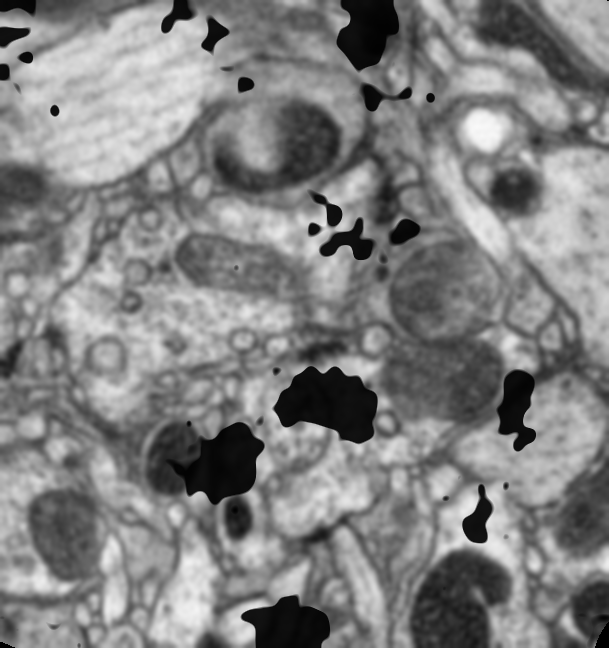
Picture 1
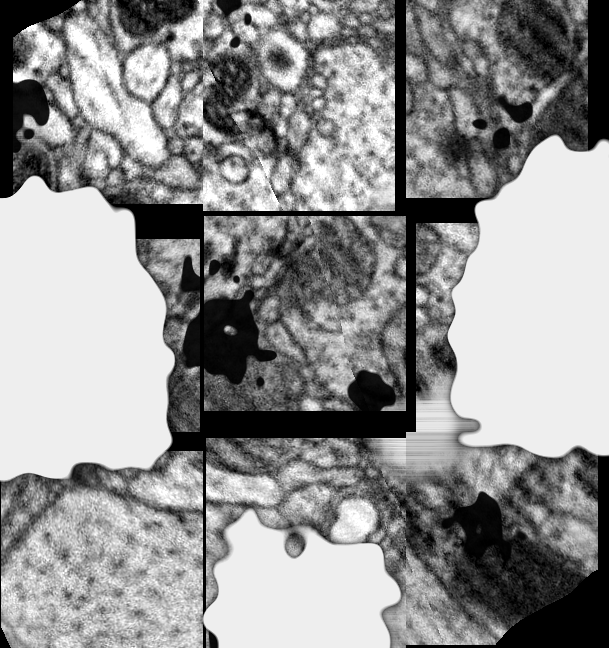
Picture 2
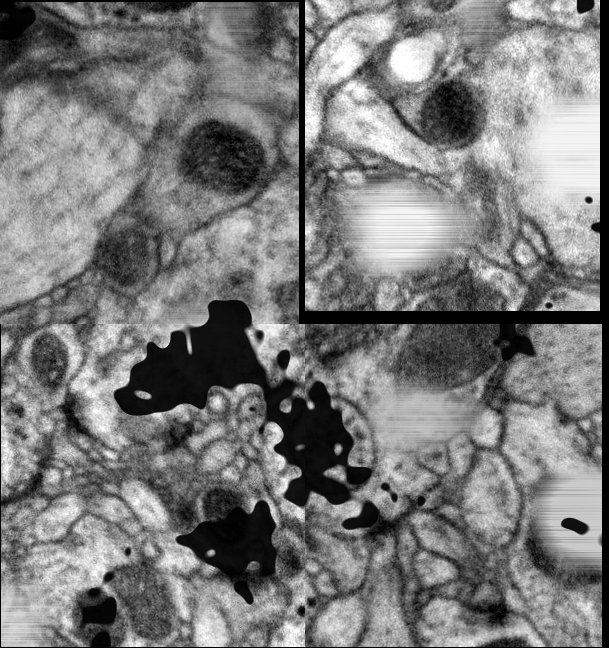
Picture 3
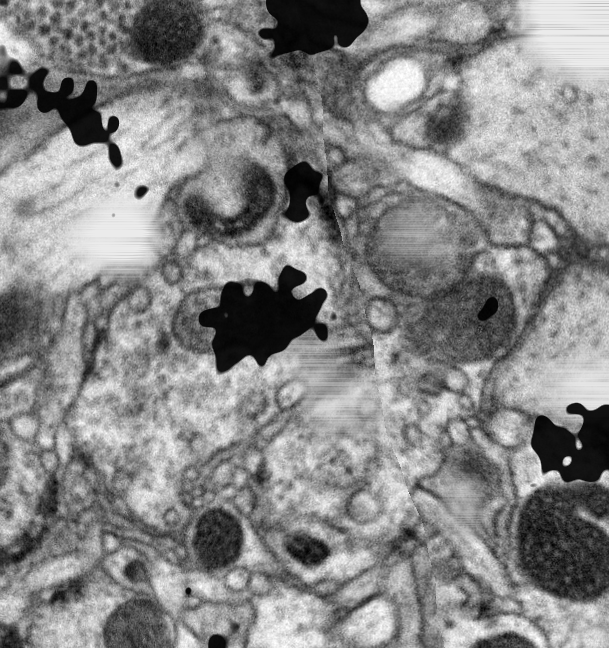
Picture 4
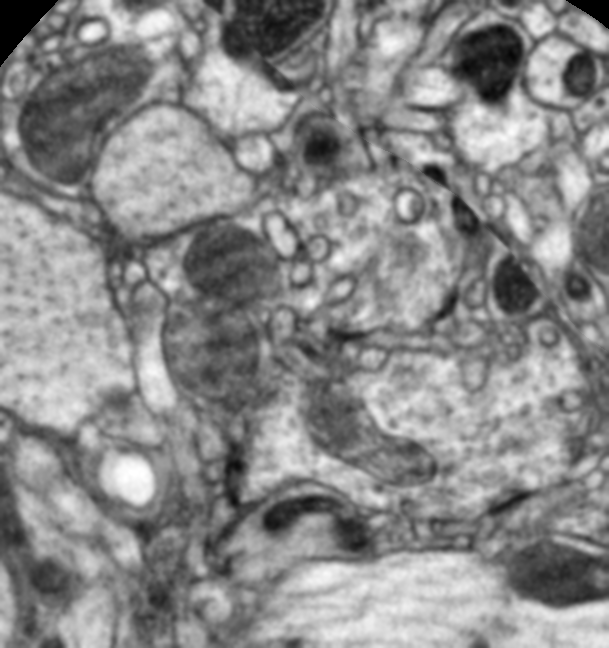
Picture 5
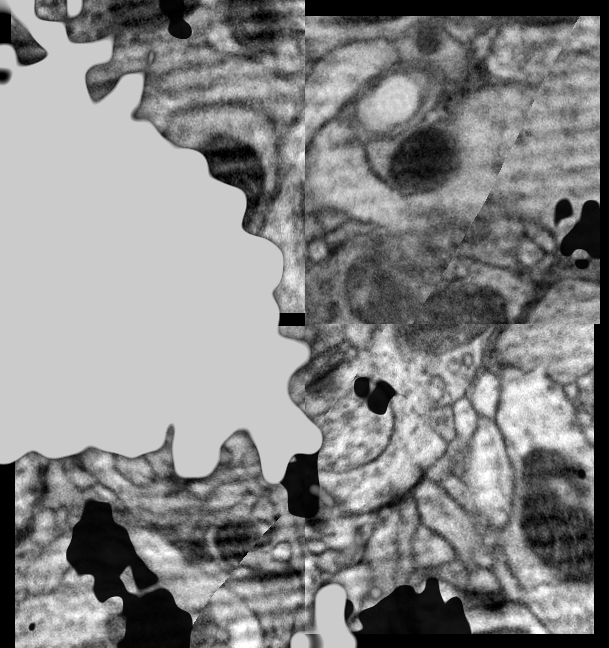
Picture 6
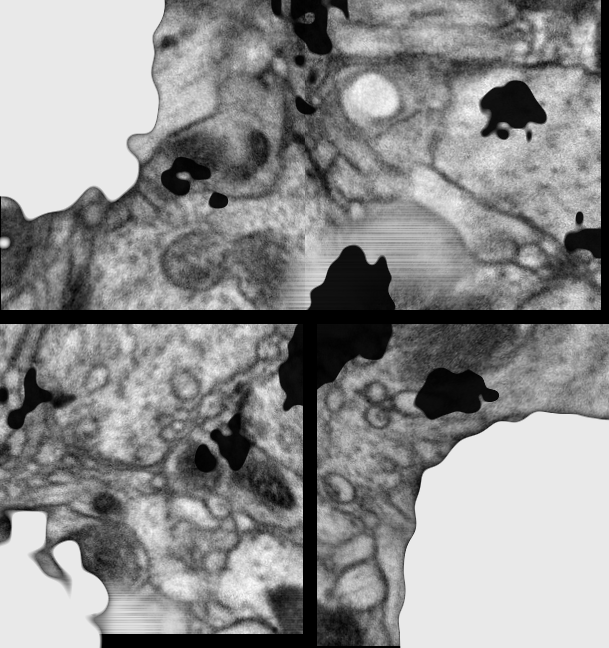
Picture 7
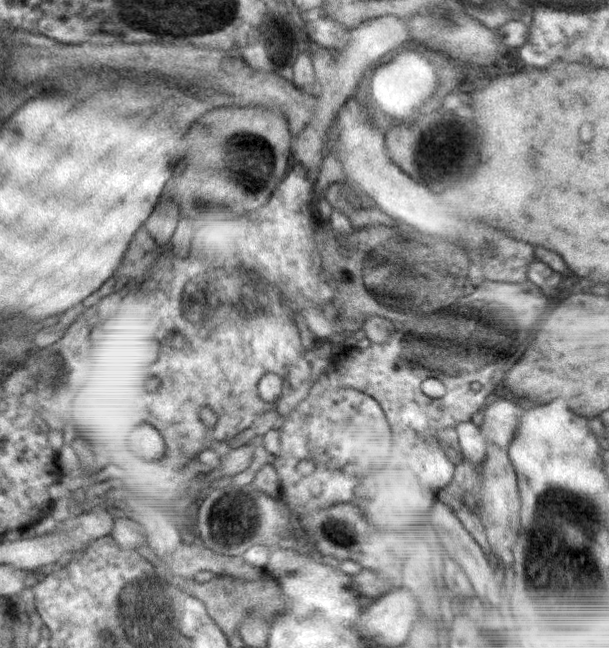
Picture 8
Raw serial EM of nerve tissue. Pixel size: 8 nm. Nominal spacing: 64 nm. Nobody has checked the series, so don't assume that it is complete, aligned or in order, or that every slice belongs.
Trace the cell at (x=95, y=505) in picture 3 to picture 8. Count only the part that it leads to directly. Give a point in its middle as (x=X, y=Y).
(x=128, y=533)

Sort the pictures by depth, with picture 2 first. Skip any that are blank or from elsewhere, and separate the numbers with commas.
2, 7, 5, 4, 1, 8, 6, 3

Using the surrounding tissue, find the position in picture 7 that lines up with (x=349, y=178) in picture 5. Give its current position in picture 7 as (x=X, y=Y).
(x=399, y=482)

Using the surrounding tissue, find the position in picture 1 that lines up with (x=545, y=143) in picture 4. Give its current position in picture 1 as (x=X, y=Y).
(x=599, y=253)

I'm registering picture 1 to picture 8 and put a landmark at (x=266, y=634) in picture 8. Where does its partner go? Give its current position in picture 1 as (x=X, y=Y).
(x=155, y=600)

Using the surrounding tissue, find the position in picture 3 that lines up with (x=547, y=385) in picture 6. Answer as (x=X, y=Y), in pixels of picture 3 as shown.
(x=559, y=419)

